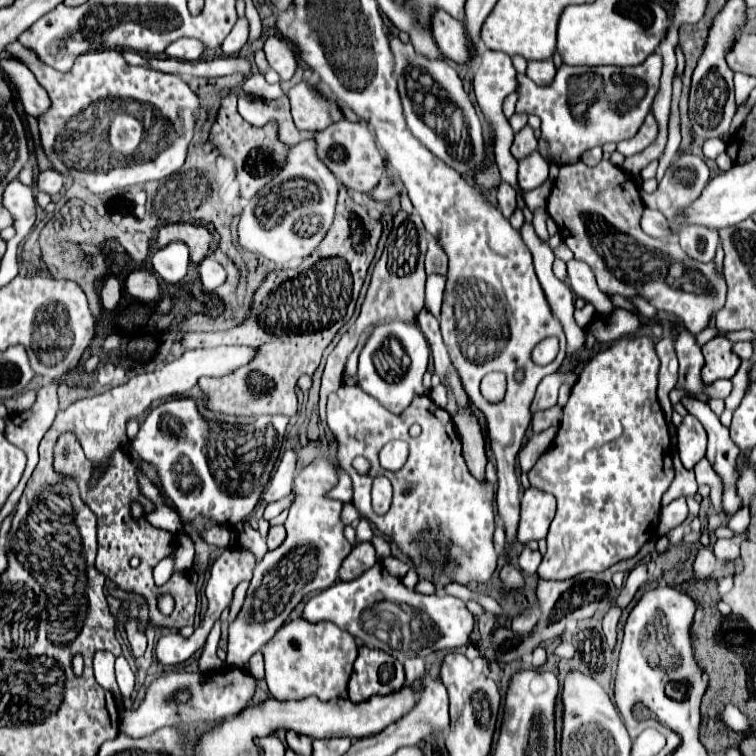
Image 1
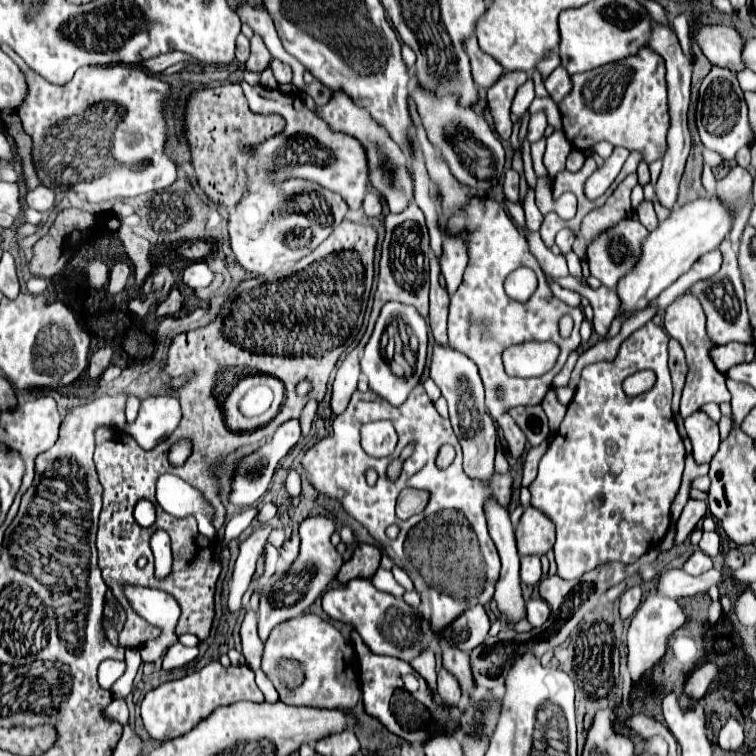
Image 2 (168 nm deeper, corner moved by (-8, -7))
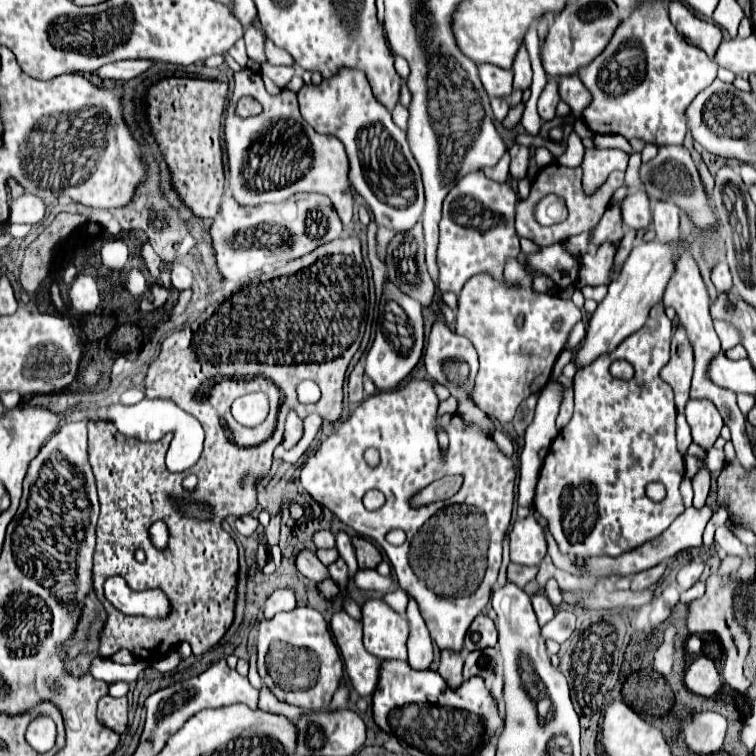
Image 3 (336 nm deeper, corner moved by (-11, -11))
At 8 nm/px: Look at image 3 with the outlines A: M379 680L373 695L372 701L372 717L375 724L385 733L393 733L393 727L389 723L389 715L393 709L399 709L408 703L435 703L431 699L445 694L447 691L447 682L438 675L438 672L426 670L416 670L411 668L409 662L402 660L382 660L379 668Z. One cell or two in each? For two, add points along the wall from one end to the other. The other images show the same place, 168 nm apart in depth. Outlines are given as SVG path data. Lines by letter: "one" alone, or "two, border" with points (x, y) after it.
A: one

